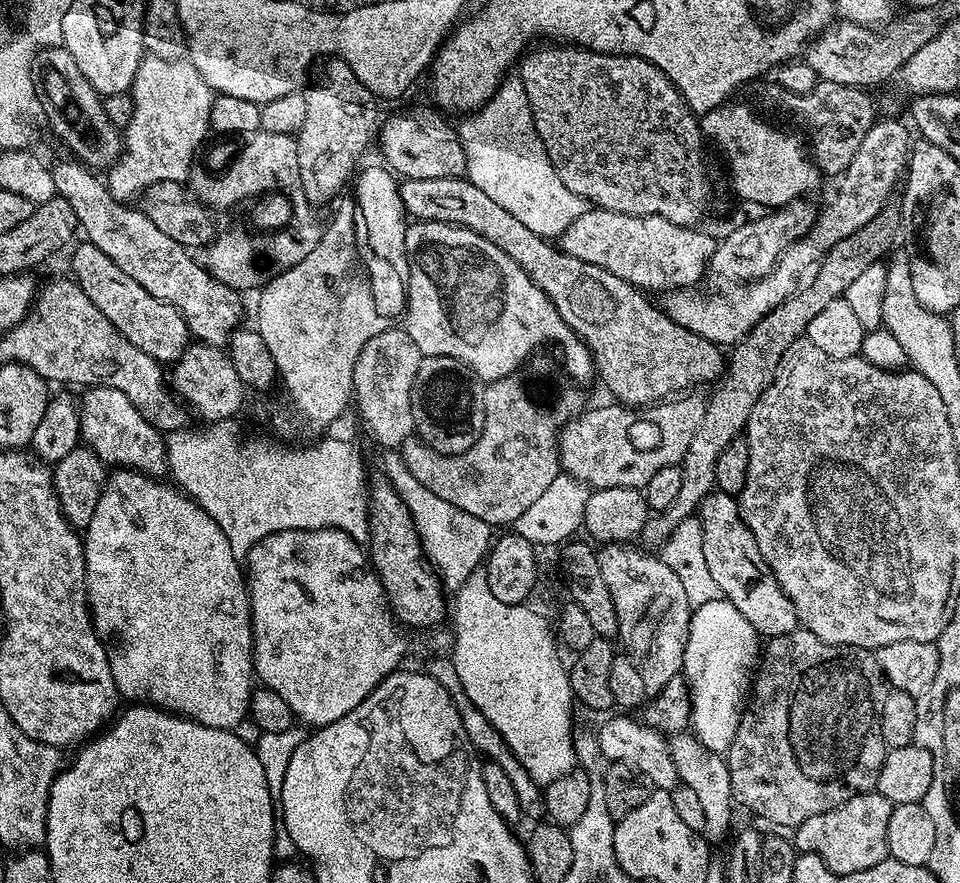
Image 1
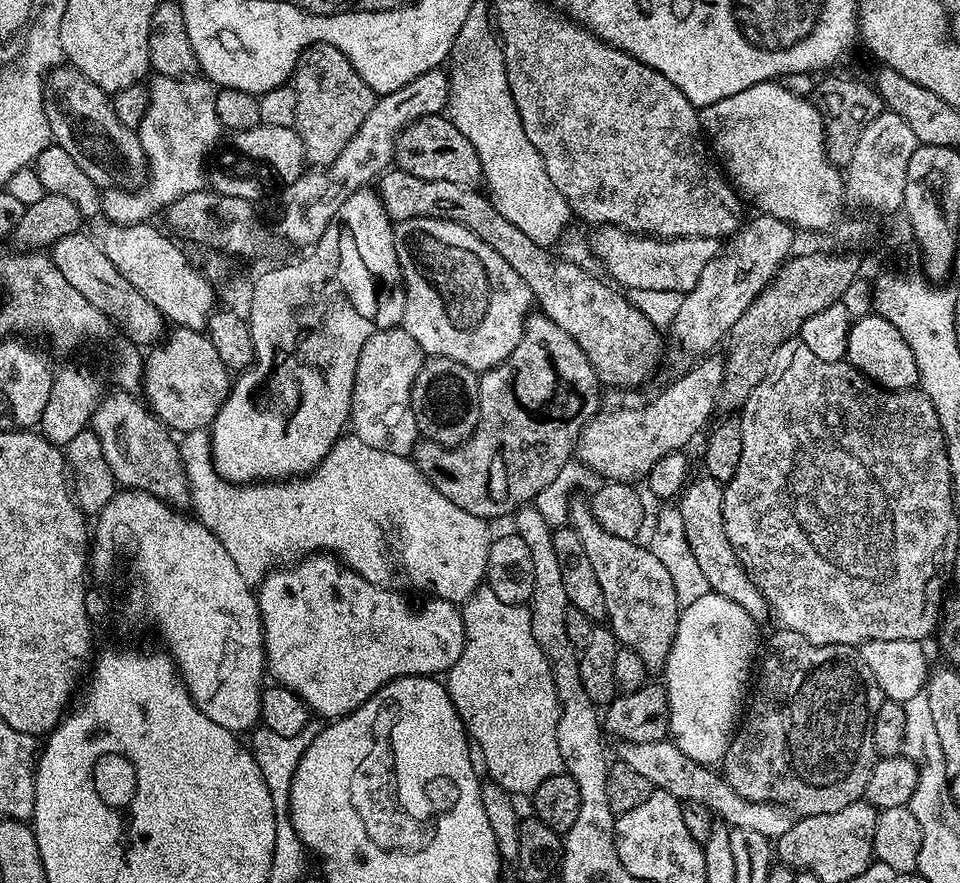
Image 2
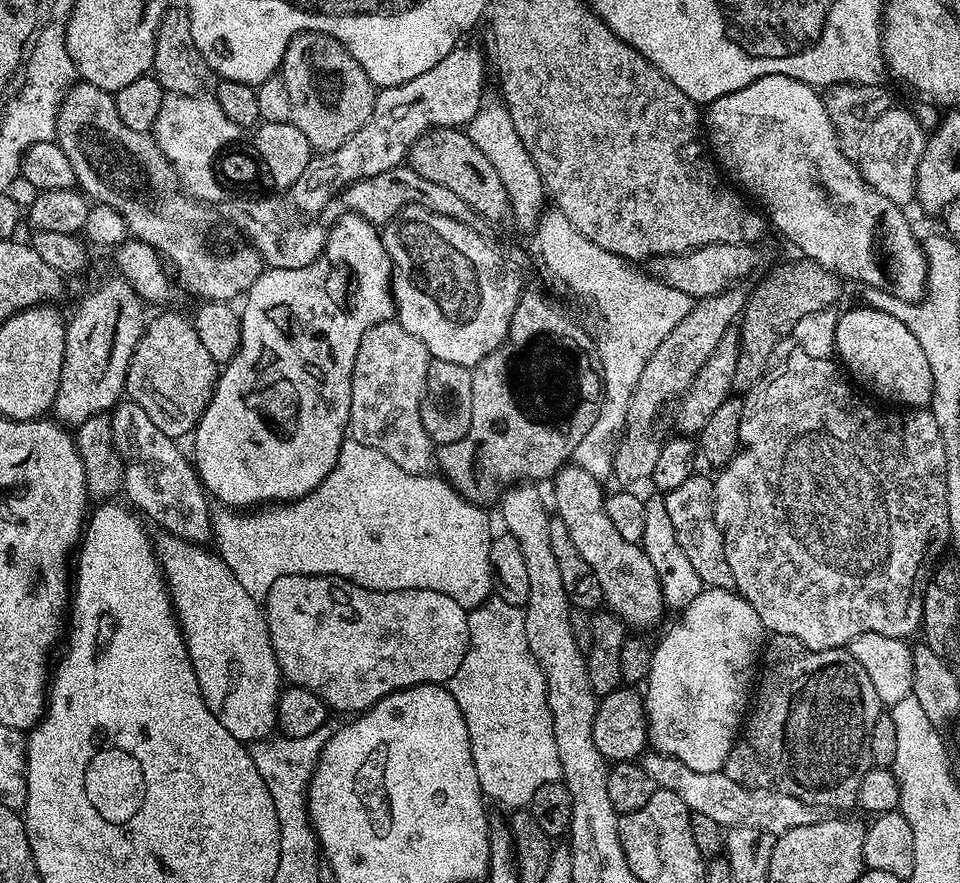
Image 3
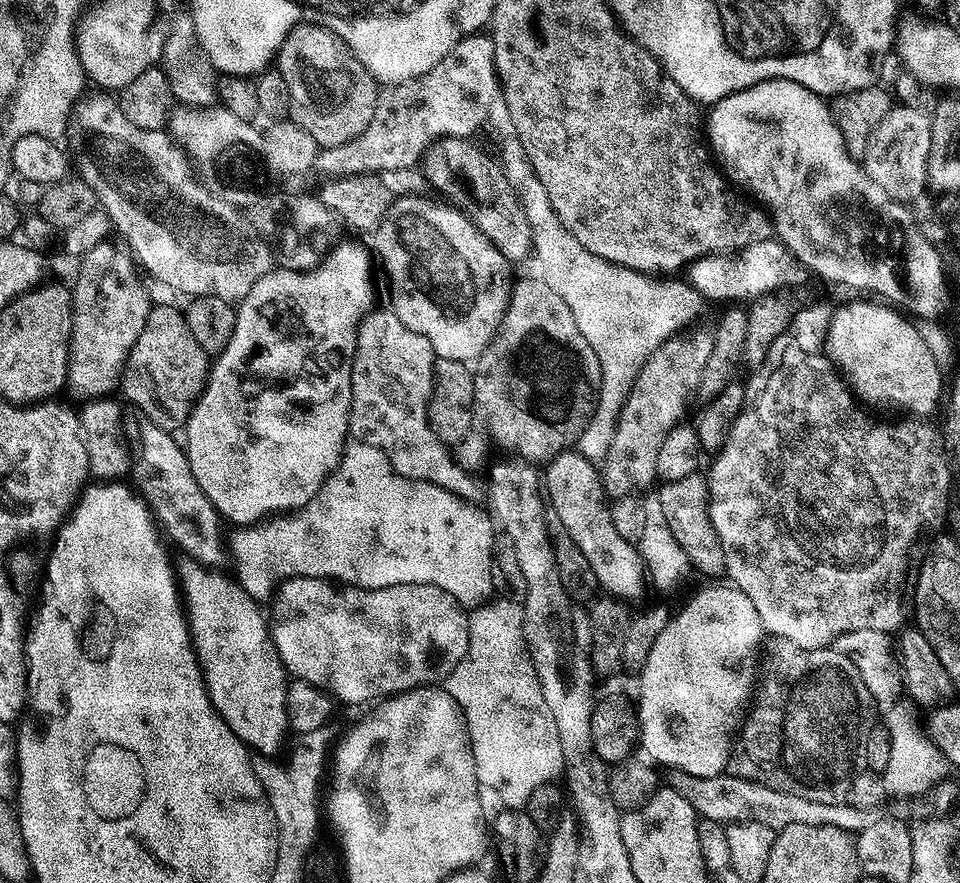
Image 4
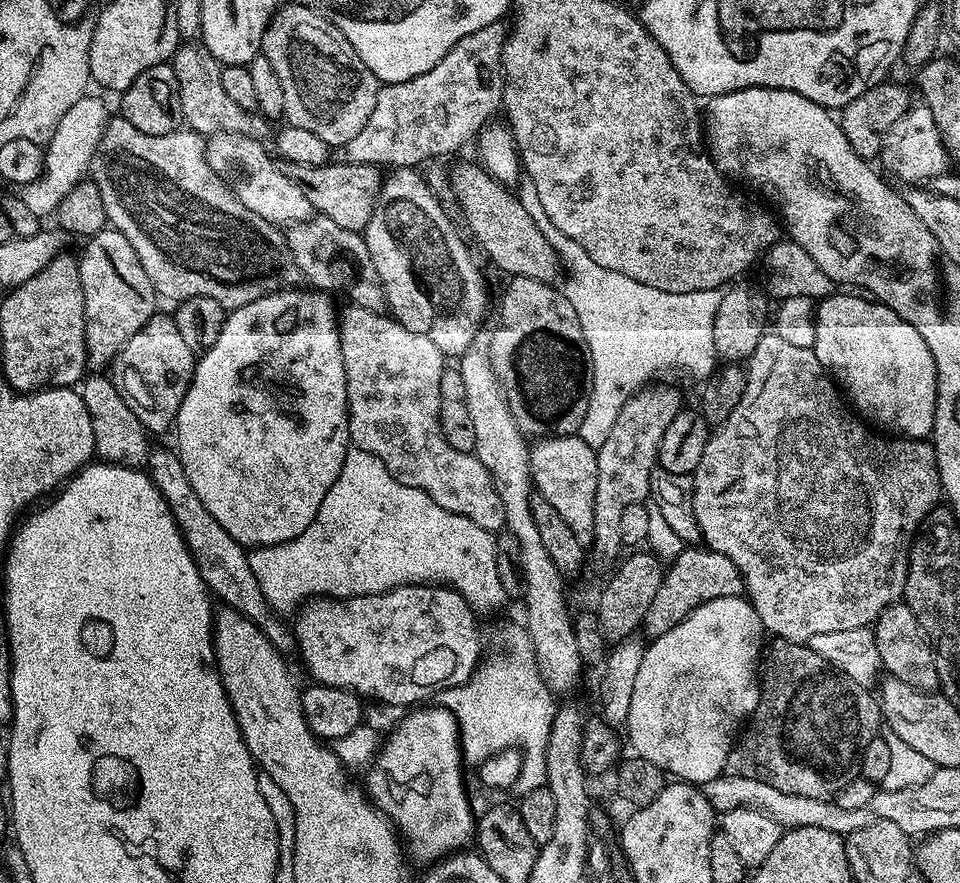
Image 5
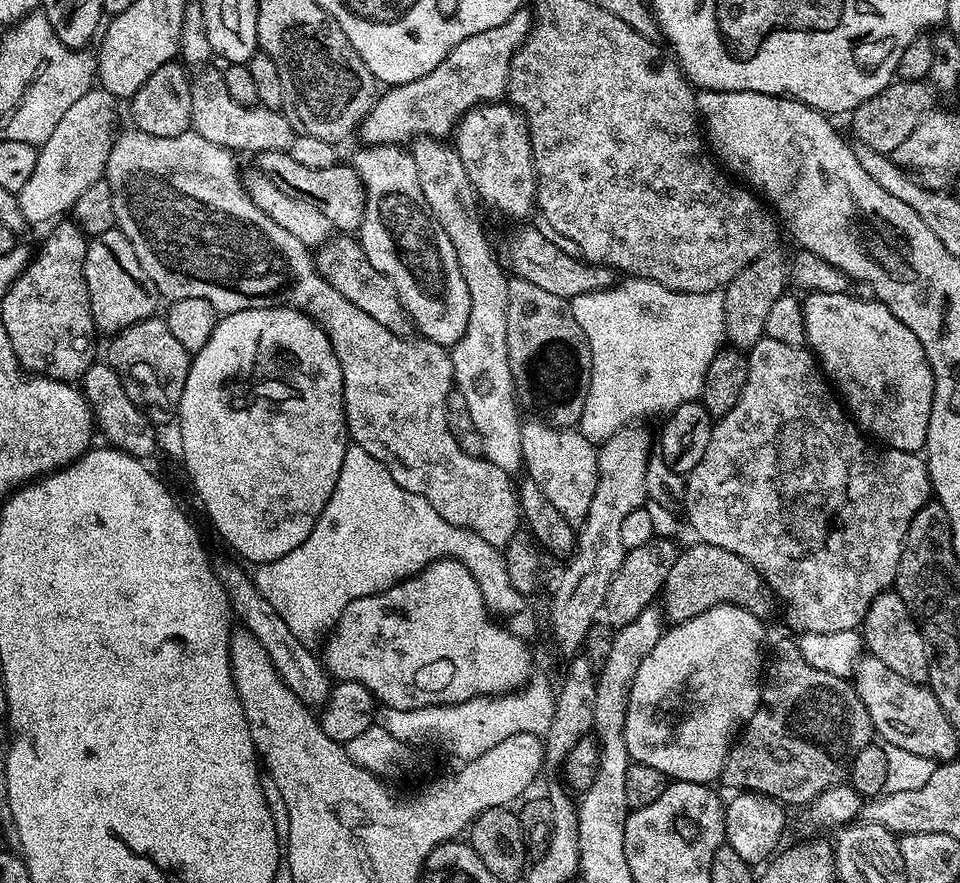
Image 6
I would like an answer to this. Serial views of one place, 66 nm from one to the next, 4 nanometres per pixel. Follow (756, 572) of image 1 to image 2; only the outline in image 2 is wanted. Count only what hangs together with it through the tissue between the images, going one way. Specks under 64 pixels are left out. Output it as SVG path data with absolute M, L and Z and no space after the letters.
M706 474L701 475L701 480L695 480L678 497L678 507L686 538L690 542L690 550L694 550L694 558L697 559L711 591L730 598L730 602L738 602L738 606L742 606L742 610L746 610L746 614L750 614L753 620L763 621L763 616L770 612L768 601L760 593L755 579L732 547L724 529L724 485Z

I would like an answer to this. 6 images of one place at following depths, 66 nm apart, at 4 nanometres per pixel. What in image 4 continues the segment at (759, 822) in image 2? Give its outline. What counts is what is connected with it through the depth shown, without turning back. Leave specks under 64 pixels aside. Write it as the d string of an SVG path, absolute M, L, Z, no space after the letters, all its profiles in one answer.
M675 770L669 771L667 775L669 775L667 783L680 792L703 819L718 820L723 825L731 824L734 820L753 820L777 830L797 824L838 826L847 832L859 834L862 830L866 830L866 826L874 826L878 818L877 809L874 808L858 808L851 802L842 804L810 802L810 798L798 798L798 794L774 790L765 784L743 780L737 776L721 774L710 778L698 778Z

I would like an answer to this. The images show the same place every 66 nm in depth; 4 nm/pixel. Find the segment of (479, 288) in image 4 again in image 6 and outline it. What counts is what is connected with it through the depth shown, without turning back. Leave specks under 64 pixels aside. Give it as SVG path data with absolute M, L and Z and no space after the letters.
M369 144L360 146L350 164L364 183L364 221L360 223L358 239L366 250L366 258L370 258L370 266L390 278L394 290L398 290L400 305L408 311L415 331L423 339L445 346L457 344L466 334L466 322L470 322L470 290L458 266L454 242L430 210L426 194L422 194L411 151L395 144Z

